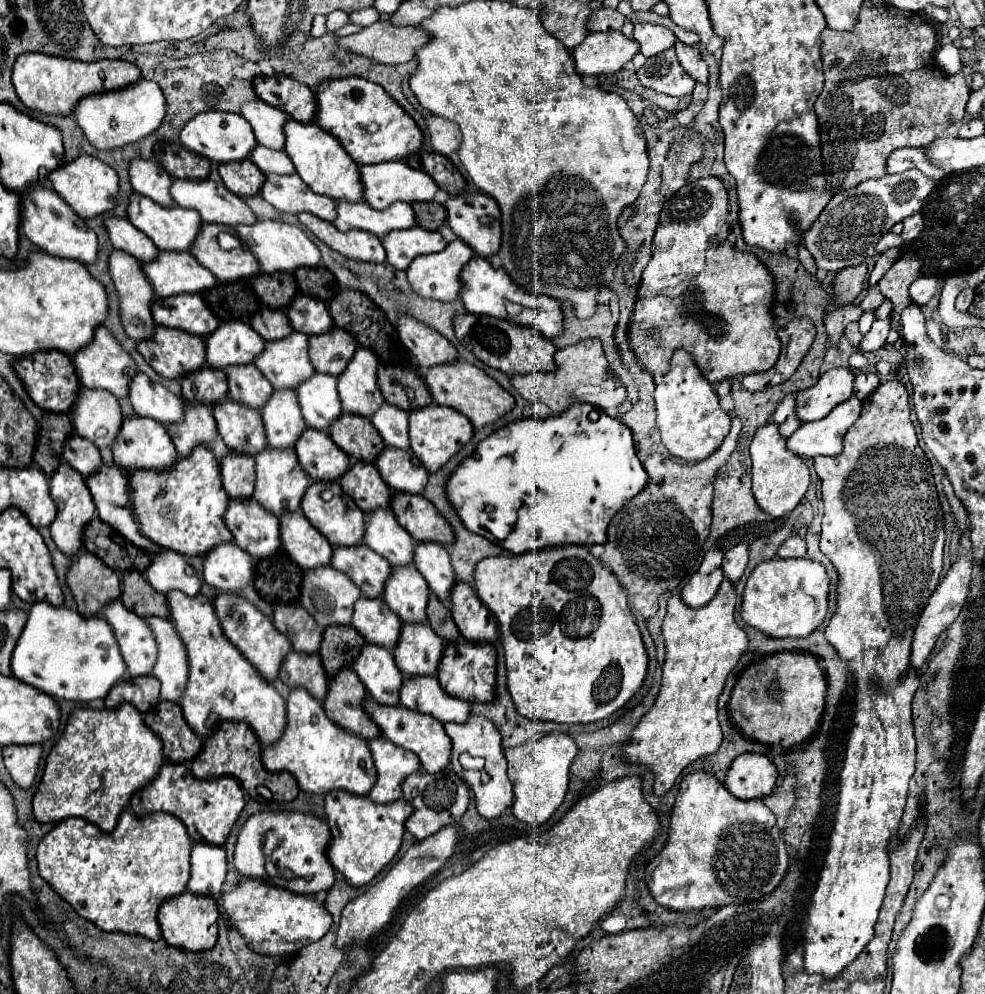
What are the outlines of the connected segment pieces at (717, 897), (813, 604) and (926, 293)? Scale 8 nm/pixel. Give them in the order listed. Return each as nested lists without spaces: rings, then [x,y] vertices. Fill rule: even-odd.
[[[690,772],[680,782],[680,792],[672,808],[670,834],[666,846],[646,864],[644,882],[652,898],[674,912],[700,912],[728,904],[744,904],[770,894],[786,876],[790,864],[788,848],[780,836],[774,814],[762,800],[742,802],[734,798],[726,786],[708,772]]]
[[[774,558],[774,560],[758,564],[752,570],[752,574],[748,576],[744,596],[742,596],[742,608],[740,608],[742,620],[748,626],[766,634],[768,638],[804,638],[822,624],[826,612],[828,612],[828,574],[826,574],[826,568],[820,562],[814,562],[808,558],[788,558],[788,560]]]
[[[922,276],[910,286],[910,296],[916,304],[928,304],[936,292],[938,292],[938,278],[934,276]]]

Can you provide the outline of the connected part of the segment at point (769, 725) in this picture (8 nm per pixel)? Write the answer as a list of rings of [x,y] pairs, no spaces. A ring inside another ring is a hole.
[[[778,652],[750,664],[738,678],[728,710],[732,722],[752,740],[792,748],[814,734],[824,710],[826,678],[818,660],[806,652]]]

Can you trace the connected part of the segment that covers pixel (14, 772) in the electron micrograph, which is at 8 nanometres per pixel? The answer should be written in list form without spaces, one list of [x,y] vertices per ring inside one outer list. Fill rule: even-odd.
[[[4,746],[2,750],[4,750],[4,764],[12,780],[20,788],[30,788],[36,776],[42,748],[40,746]]]

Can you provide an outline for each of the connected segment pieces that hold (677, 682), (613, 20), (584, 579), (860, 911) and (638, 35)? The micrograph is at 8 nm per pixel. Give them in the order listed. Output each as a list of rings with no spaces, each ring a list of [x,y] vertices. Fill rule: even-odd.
[[[722,582],[718,594],[702,608],[690,608],[680,596],[668,600],[668,612],[662,622],[662,640],[666,658],[662,666],[660,692],[650,712],[646,712],[630,740],[622,748],[626,764],[642,764],[654,772],[654,794],[664,796],[676,776],[694,760],[714,754],[722,742],[720,724],[716,718],[718,696],[722,694],[728,672],[746,652],[748,638],[734,622],[734,584]]]
[[[600,8],[600,10],[594,10],[594,12],[592,12],[592,16],[590,16],[590,20],[588,20],[588,30],[590,30],[590,32],[620,30],[626,20],[628,20],[628,18],[622,16],[618,10]]]
[[[556,546],[518,556],[492,556],[474,568],[474,588],[494,614],[506,654],[506,686],[516,710],[534,720],[594,722],[622,708],[642,686],[648,656],[616,576],[586,546]]]
[[[886,380],[878,386],[878,390],[874,390],[874,394],[870,394],[870,398],[866,398],[862,402],[862,414],[858,418],[858,422],[854,422],[854,426],[850,426],[850,430],[844,436],[844,448],[838,456],[816,456],[814,458],[814,470],[818,474],[818,478],[822,480],[822,500],[824,500],[824,518],[822,518],[822,538],[820,538],[820,550],[822,554],[826,554],[830,558],[830,562],[834,564],[836,572],[838,572],[838,584],[836,584],[836,592],[838,592],[838,606],[836,612],[832,616],[832,620],[826,626],[826,640],[836,648],[836,652],[840,654],[842,660],[848,662],[848,668],[856,680],[856,714],[854,714],[854,728],[852,734],[848,738],[846,744],[846,760],[840,772],[840,802],[838,802],[838,812],[836,812],[836,822],[834,822],[834,830],[830,836],[830,844],[828,844],[828,852],[824,858],[824,866],[820,872],[820,880],[818,880],[818,888],[812,896],[812,904],[808,908],[808,924],[806,924],[806,932],[804,932],[804,966],[808,974],[822,974],[824,978],[834,978],[838,976],[862,950],[864,946],[872,940],[874,936],[874,924],[884,900],[884,890],[888,886],[890,880],[890,862],[888,862],[888,846],[890,842],[896,838],[898,832],[898,824],[902,818],[902,810],[906,804],[906,794],[908,794],[908,782],[914,774],[914,754],[916,754],[916,742],[914,742],[914,728],[912,728],[912,698],[914,692],[918,688],[918,676],[916,670],[910,666],[910,644],[912,644],[912,636],[914,636],[914,628],[916,622],[920,618],[920,612],[924,610],[926,602],[930,600],[932,592],[938,586],[938,578],[942,572],[942,556],[944,556],[944,524],[942,524],[942,510],[940,510],[940,502],[938,502],[938,494],[936,494],[936,486],[934,486],[934,476],[932,476],[932,468],[930,462],[924,454],[924,450],[918,446],[916,440],[916,430],[914,424],[910,422],[910,400],[908,400],[908,392],[904,388],[902,382],[898,380]]]
[[[634,22],[634,40],[640,44],[640,52],[650,58],[660,54],[662,50],[672,48],[676,42],[676,36],[672,34],[672,30],[658,24]]]

